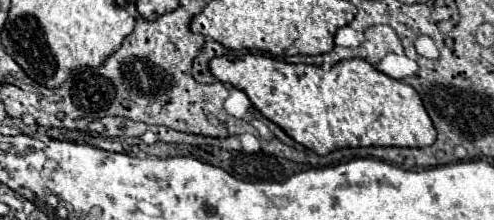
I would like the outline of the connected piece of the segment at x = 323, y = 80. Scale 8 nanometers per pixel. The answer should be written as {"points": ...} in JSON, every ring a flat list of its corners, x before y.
{"points":[[245,54,243,58,213,58,209,70,219,82,243,90,255,110,319,156,337,148,357,146,423,148,431,146,437,136,417,90,401,80,389,78,361,58,343,60,331,66,331,70,323,70,261,54]]}

